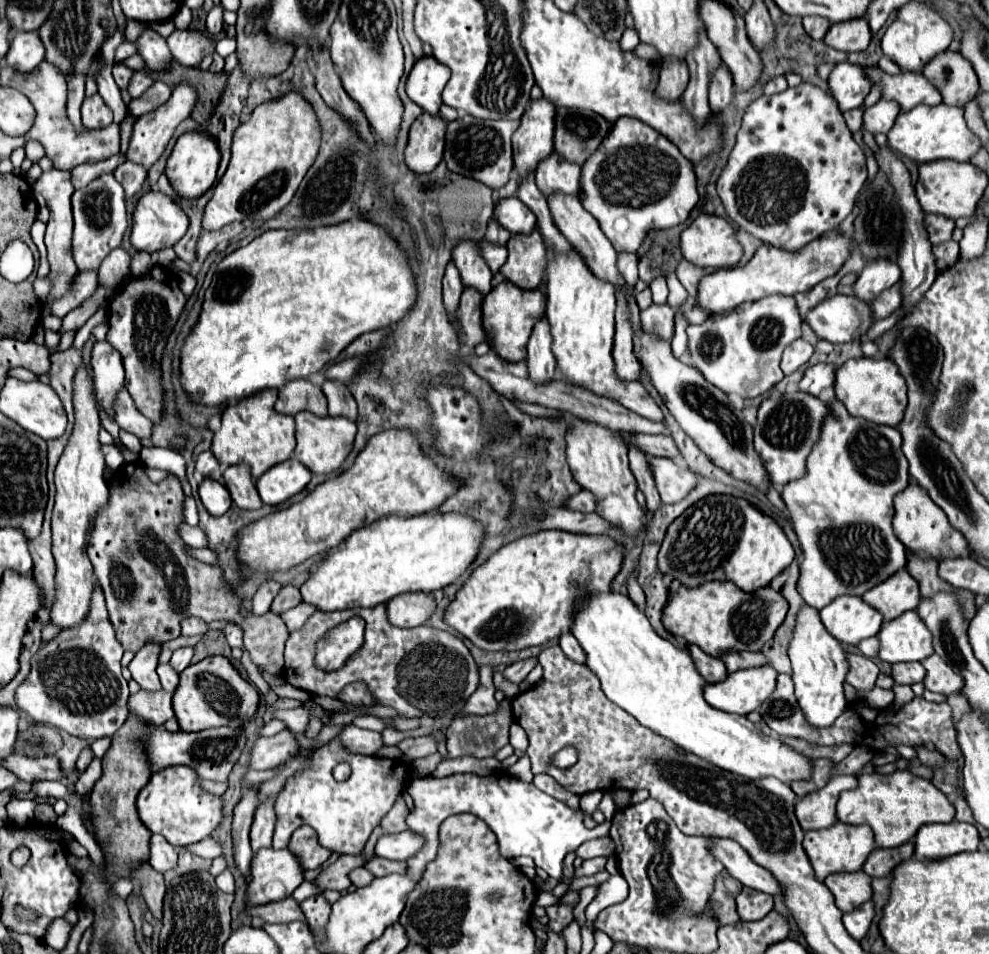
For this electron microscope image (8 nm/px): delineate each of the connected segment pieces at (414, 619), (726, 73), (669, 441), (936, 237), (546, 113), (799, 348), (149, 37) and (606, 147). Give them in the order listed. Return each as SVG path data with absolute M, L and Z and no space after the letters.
M402 593L388 603L388 619L396 627L424 625L436 611L436 601L430 593Z
M720 63L718 69L714 71L714 75L710 77L710 83L708 83L710 107L716 113L722 113L728 107L728 103L732 101L732 95L734 95L732 73L730 73L730 69L724 63Z
M638 433L632 437L632 441L636 445L642 445L642 449L646 449L646 453L650 457L668 457L668 459L676 459L680 457L680 451L674 443L672 437L668 435L646 435L646 433Z
M926 215L924 225L926 225L926 231L930 235L932 245L940 245L940 243L950 241L954 227L956 227L956 223L952 219L946 219L942 215Z
M546 97L534 99L526 107L520 127L512 135L514 167L520 177L524 177L530 169L536 169L538 161L554 151L554 117L556 105Z
M796 339L794 343L790 343L784 353L782 353L782 361L780 361L780 369L784 371L784 375L794 373L798 367L802 367L804 363L808 363L808 359L812 357L814 347L810 343L806 343L804 339Z
M146 29L140 37L138 37L138 53L144 57L146 65L150 71L168 71L170 69L170 61L172 61L172 53L166 45L166 39L162 35L158 35L152 29Z
M632 117L614 121L602 145L584 161L580 187L584 209L596 217L614 249L630 253L638 251L650 231L684 223L698 203L692 163L674 143Z

